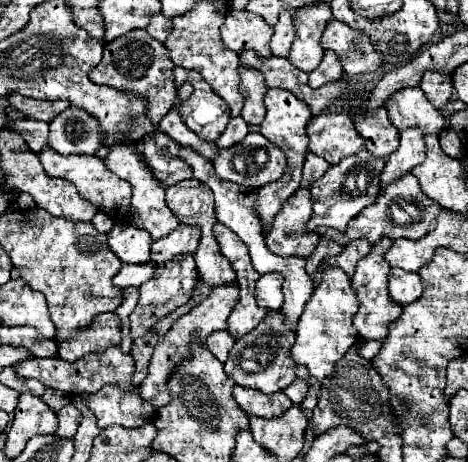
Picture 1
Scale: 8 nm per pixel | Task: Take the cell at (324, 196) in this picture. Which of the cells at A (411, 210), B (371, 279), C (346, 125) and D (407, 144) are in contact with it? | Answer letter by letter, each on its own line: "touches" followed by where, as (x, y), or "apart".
A: touches (351, 218)
B: apart
C: touches (347, 156)
D: touches (381, 173)

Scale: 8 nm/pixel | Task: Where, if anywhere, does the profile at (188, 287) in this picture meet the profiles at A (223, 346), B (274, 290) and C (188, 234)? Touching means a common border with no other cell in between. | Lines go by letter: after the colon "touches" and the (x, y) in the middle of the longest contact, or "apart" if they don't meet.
A: apart
B: apart
C: touches (173, 258)

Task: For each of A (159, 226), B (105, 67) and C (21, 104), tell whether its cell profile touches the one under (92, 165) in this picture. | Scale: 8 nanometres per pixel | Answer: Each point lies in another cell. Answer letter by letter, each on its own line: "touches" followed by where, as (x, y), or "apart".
A: touches (121, 179)
B: apart
C: apart

